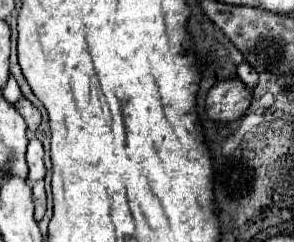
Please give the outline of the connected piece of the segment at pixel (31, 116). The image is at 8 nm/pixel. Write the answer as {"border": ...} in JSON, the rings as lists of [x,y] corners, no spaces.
{"border":[[[24,96],[18,100],[16,110],[26,118],[26,122],[28,122],[28,130],[30,130],[30,132],[34,132],[34,130],[40,126],[40,120],[42,120],[40,110],[38,110],[30,100],[26,100]]]}

